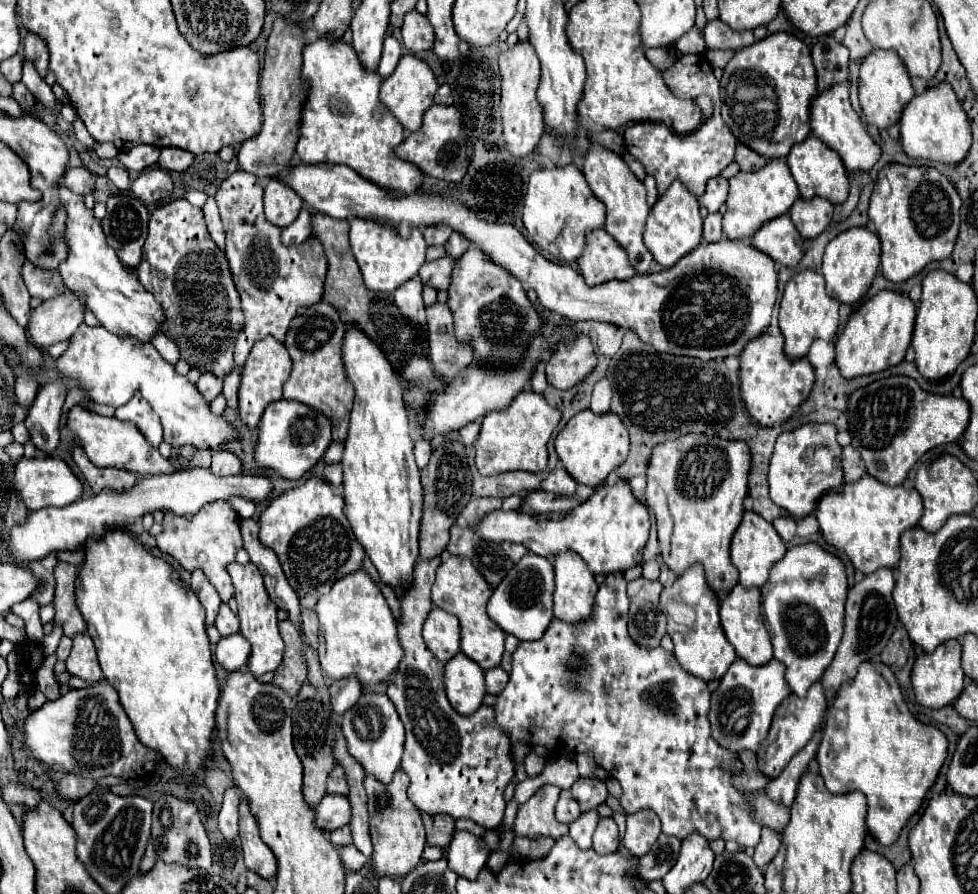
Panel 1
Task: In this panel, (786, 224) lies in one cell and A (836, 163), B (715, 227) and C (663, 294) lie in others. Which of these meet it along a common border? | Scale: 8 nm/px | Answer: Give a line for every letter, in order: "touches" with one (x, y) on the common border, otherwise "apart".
A: apart
B: apart
C: touches (762, 252)

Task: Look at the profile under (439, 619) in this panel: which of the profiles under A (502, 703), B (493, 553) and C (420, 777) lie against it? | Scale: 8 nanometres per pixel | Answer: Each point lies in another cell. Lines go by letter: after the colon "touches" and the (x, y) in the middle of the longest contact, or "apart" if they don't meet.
A: apart
B: apart
C: touches (425, 642)

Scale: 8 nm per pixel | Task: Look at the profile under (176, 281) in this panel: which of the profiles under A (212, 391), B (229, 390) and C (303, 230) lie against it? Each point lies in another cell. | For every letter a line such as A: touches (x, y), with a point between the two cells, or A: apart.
A: touches (213, 375)
B: touches (229, 373)
C: apart

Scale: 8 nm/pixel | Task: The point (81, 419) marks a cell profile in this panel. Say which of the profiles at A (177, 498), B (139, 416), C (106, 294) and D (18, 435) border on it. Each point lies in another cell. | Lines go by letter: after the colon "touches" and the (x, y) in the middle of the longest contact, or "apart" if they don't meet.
A: touches (152, 474)
B: touches (137, 429)
C: apart
D: apart

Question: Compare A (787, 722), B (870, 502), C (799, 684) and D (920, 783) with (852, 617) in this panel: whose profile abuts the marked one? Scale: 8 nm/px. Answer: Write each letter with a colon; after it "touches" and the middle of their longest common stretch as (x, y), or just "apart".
A: touches (824, 692)
B: touches (879, 568)
C: touches (841, 636)
D: touches (851, 678)

